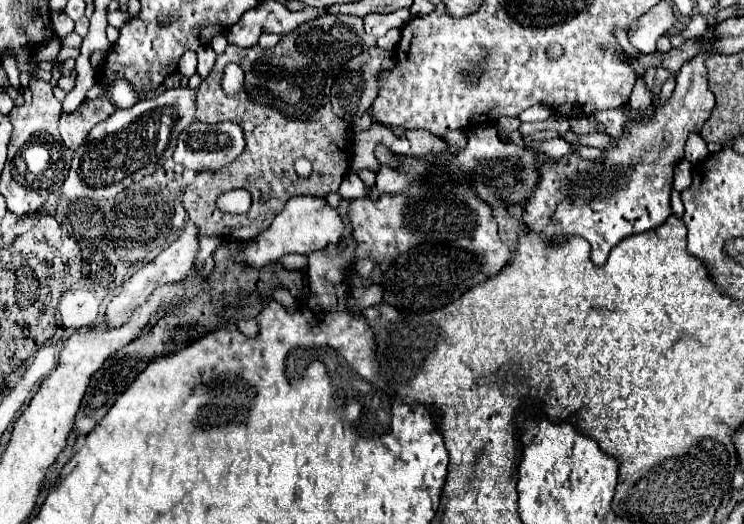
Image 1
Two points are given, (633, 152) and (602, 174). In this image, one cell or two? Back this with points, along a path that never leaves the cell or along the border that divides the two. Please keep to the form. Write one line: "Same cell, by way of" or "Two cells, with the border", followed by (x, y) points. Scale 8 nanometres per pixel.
Same cell, by way of (630, 150), (618, 157)

